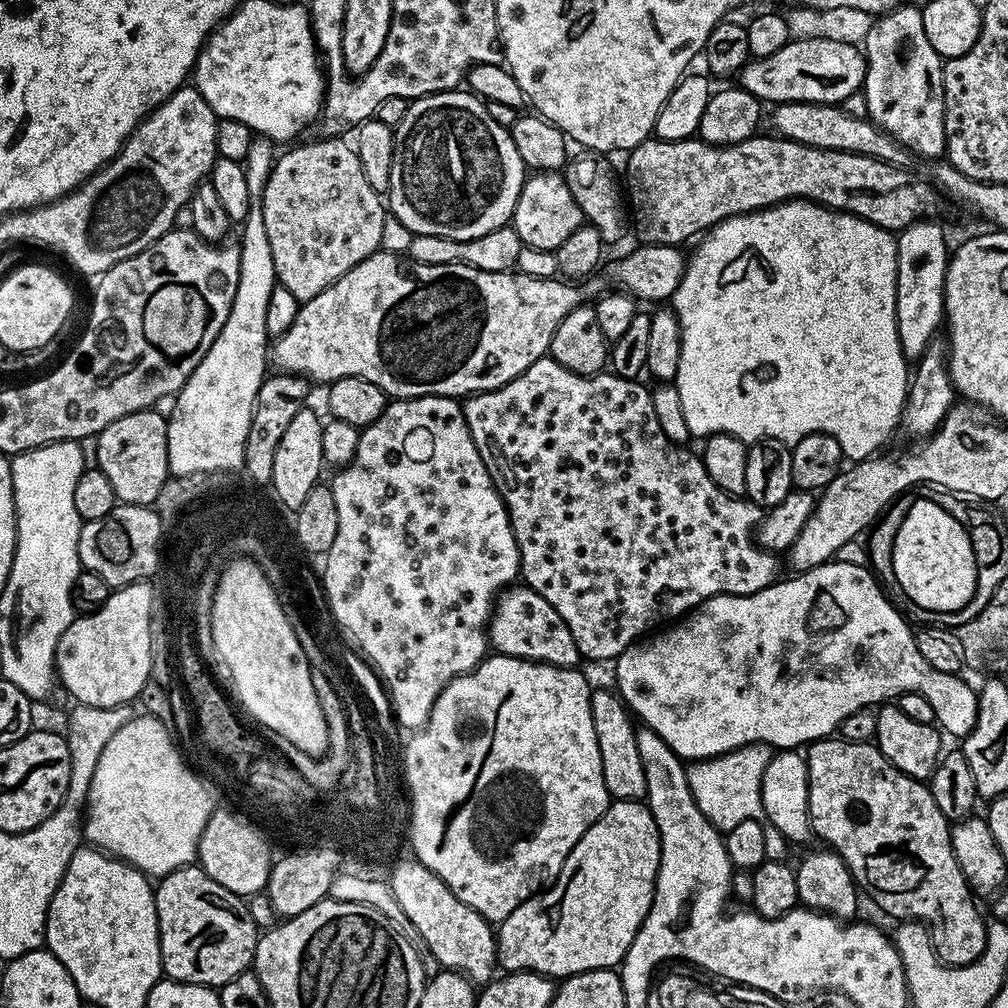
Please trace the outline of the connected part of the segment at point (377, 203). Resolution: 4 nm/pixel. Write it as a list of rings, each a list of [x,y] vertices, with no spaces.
[[[324,138],[313,144],[300,144],[289,152],[275,157],[270,178],[264,187],[264,195],[258,204],[259,215],[265,222],[273,252],[274,270],[278,284],[285,287],[299,302],[322,294],[342,274],[346,274],[358,262],[381,251],[382,226],[386,204],[381,193],[366,182],[362,162],[355,147],[344,138]]]

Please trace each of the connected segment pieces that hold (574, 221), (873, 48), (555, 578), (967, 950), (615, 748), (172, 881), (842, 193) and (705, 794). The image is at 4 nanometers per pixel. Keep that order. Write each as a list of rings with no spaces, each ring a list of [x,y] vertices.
[[[537,171],[525,179],[512,211],[510,227],[523,247],[555,253],[585,220],[583,210],[572,193],[572,184],[567,179],[564,181],[556,172]]]
[[[898,7],[891,12],[885,12],[879,18],[873,19],[872,28],[866,34],[862,43],[863,51],[866,53],[868,61],[868,69],[864,75],[864,87],[862,89],[862,97],[864,96],[864,104],[868,107],[866,111],[867,119],[871,120],[876,127],[880,128],[889,136],[895,136],[896,141],[909,150],[917,148],[920,152],[928,152],[935,144],[943,141],[944,135],[944,65],[945,61],[934,50],[934,46],[930,46],[930,42],[926,38],[926,34],[922,30],[922,11],[919,7]]]
[[[546,354],[534,361],[525,372],[518,374],[518,378],[506,382],[506,386],[489,392],[477,392],[467,397],[462,404],[470,438],[474,438],[474,446],[478,446],[478,454],[508,511],[514,542],[520,551],[520,576],[523,583],[546,598],[554,610],[558,610],[558,618],[570,626],[570,634],[574,634],[574,642],[585,661],[615,661],[621,652],[643,637],[640,636],[643,632],[651,633],[691,613],[692,609],[715,596],[754,594],[776,583],[781,575],[780,564],[776,561],[779,559],[760,547],[754,539],[762,519],[761,508],[752,500],[722,491],[710,474],[706,474],[704,461],[697,453],[695,456],[687,452],[687,447],[666,438],[658,422],[658,414],[654,414],[651,391],[647,387],[644,389],[640,383],[639,379],[627,380],[611,370],[601,370],[593,376],[579,376]]]
[[[825,738],[823,740],[813,740],[806,748],[806,759],[808,761],[808,827],[813,833],[821,836],[823,843],[832,851],[848,863],[848,868],[852,872],[857,885],[865,893],[872,895],[872,900],[888,916],[897,916],[895,919],[900,922],[923,922],[927,925],[928,937],[932,940],[932,948],[936,952],[936,957],[943,964],[951,964],[953,968],[961,968],[970,962],[974,962],[986,950],[986,930],[988,925],[985,917],[980,917],[980,912],[976,909],[977,901],[974,899],[972,889],[968,886],[968,879],[962,874],[958,866],[958,858],[954,858],[952,849],[952,830],[950,822],[938,810],[932,797],[932,791],[929,790],[927,783],[921,782],[907,776],[904,772],[898,771],[895,766],[888,761],[875,743],[869,742],[859,744],[850,742],[843,738]]]
[[[597,687],[590,702],[594,734],[598,738],[598,750],[602,754],[602,778],[612,800],[643,801],[646,797],[646,770],[642,770],[642,758],[638,758],[637,725],[627,704],[611,687],[608,688]]]
[[[199,866],[174,870],[155,885],[154,891],[160,927],[160,957],[167,979],[219,989],[221,984],[253,967],[258,929],[241,897],[226,890],[226,886],[218,886],[218,882]]]
[[[757,134],[751,136],[746,142],[731,144],[725,148],[718,148],[715,144],[706,144],[699,138],[690,140],[657,140],[649,138],[644,143],[631,149],[627,153],[628,159],[628,196],[632,199],[632,208],[636,211],[636,216],[640,219],[640,240],[649,244],[671,244],[673,246],[683,245],[683,240],[688,240],[691,236],[699,237],[705,230],[711,230],[722,221],[730,219],[732,216],[742,216],[783,204],[789,200],[806,200],[815,202],[823,207],[833,210],[843,210],[849,216],[861,216],[863,220],[869,220],[871,224],[876,224],[880,228],[889,230],[903,230],[915,224],[917,220],[927,217],[928,212],[936,204],[938,192],[927,179],[919,180],[912,172],[907,172],[907,167],[898,164],[887,164],[884,160],[879,160],[873,156],[864,156],[861,152],[839,152],[829,148],[815,148],[809,144],[799,144],[796,140],[785,140],[784,137],[775,134],[763,136]]]
[[[744,744],[733,752],[687,765],[690,794],[694,794],[698,810],[706,814],[721,834],[734,830],[741,822],[755,820],[763,813],[762,774],[766,774],[766,766],[770,766],[773,755],[773,749],[767,744]]]

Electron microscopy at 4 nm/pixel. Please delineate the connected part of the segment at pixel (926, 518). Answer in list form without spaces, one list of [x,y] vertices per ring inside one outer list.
[[[917,498],[910,506],[910,514],[894,538],[892,561],[900,592],[928,612],[956,612],[966,607],[976,592],[978,569],[967,527],[932,500]]]

